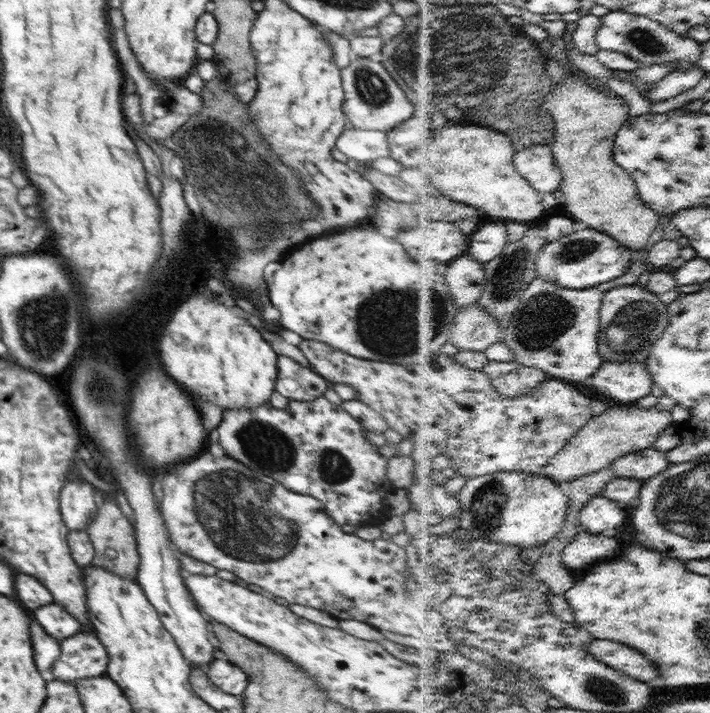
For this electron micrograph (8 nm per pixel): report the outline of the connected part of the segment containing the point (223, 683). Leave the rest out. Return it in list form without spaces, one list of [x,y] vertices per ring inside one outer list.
[[[222,656],[214,658],[209,664],[207,678],[222,692],[240,696],[249,680],[244,670]]]

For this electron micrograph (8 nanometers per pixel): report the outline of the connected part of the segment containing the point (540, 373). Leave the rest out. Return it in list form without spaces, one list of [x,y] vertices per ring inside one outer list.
[[[520,365],[516,371],[493,381],[494,386],[510,398],[529,395],[551,378],[550,374],[538,367]]]

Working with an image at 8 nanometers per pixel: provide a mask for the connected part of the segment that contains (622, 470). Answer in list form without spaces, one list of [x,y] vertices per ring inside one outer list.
[[[652,447],[628,456],[620,456],[612,468],[618,477],[636,478],[648,482],[664,472],[670,464],[668,452]]]

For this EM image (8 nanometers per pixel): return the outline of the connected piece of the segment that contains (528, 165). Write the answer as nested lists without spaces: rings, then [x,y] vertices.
[[[539,144],[523,149],[515,156],[521,173],[540,193],[558,194],[565,176],[563,168],[557,163],[553,145]]]

